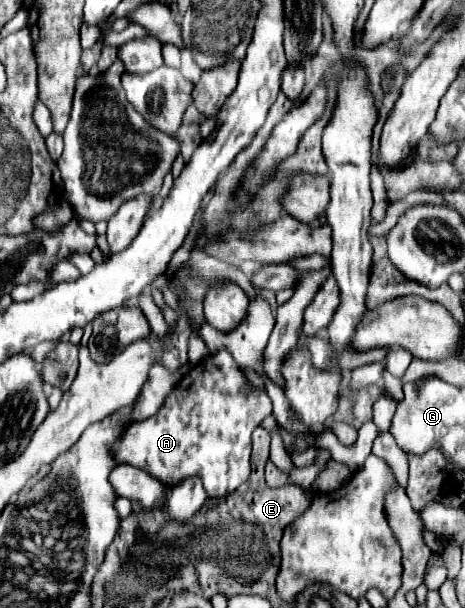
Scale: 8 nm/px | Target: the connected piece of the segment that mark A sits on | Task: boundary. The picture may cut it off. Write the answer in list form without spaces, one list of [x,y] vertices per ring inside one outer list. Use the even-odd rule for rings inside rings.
[[[220,349],[218,353],[212,353],[204,361],[194,365],[184,375],[184,379],[166,397],[164,407],[154,417],[144,419],[140,423],[132,423],[122,441],[114,445],[114,453],[120,463],[126,461],[126,465],[144,469],[170,487],[178,485],[178,481],[186,477],[198,475],[202,477],[204,489],[210,499],[226,497],[250,477],[250,435],[268,415],[272,415],[272,399],[268,397],[268,393],[248,381],[248,377],[242,373],[228,349]]]

